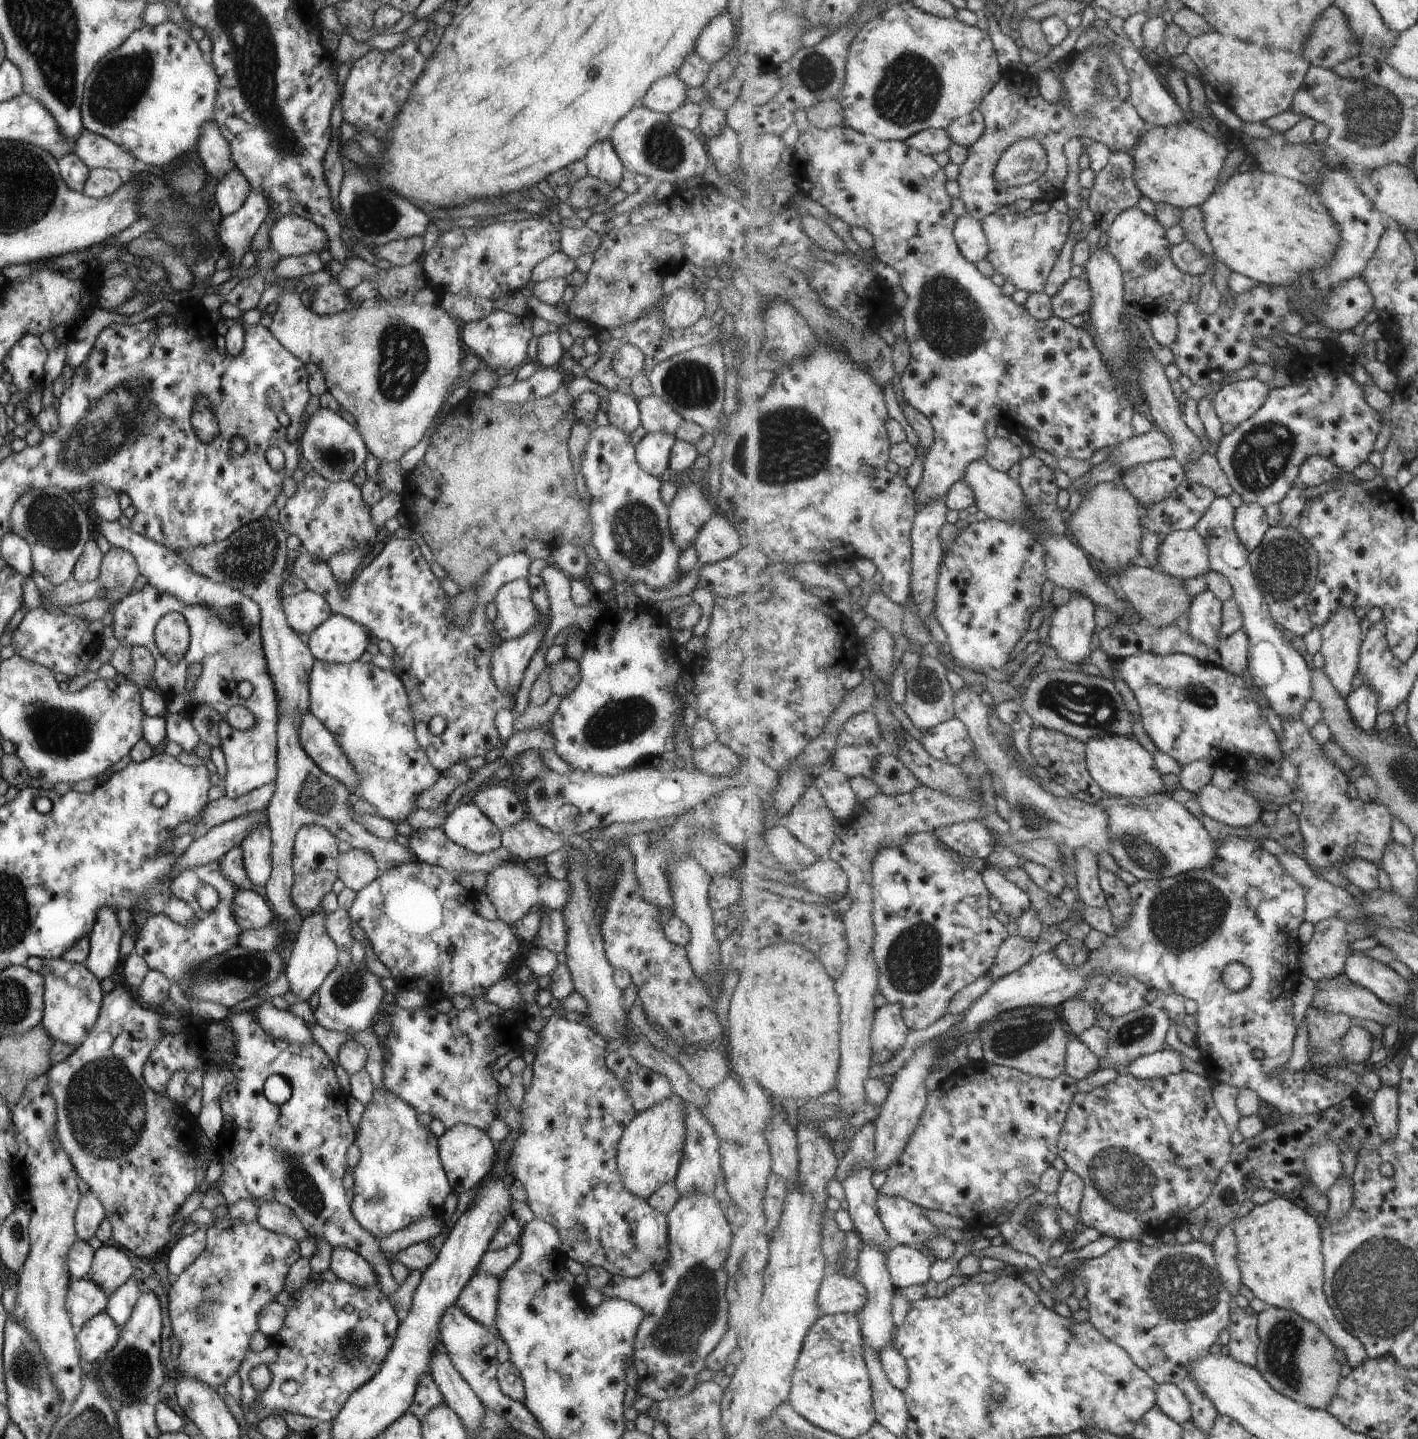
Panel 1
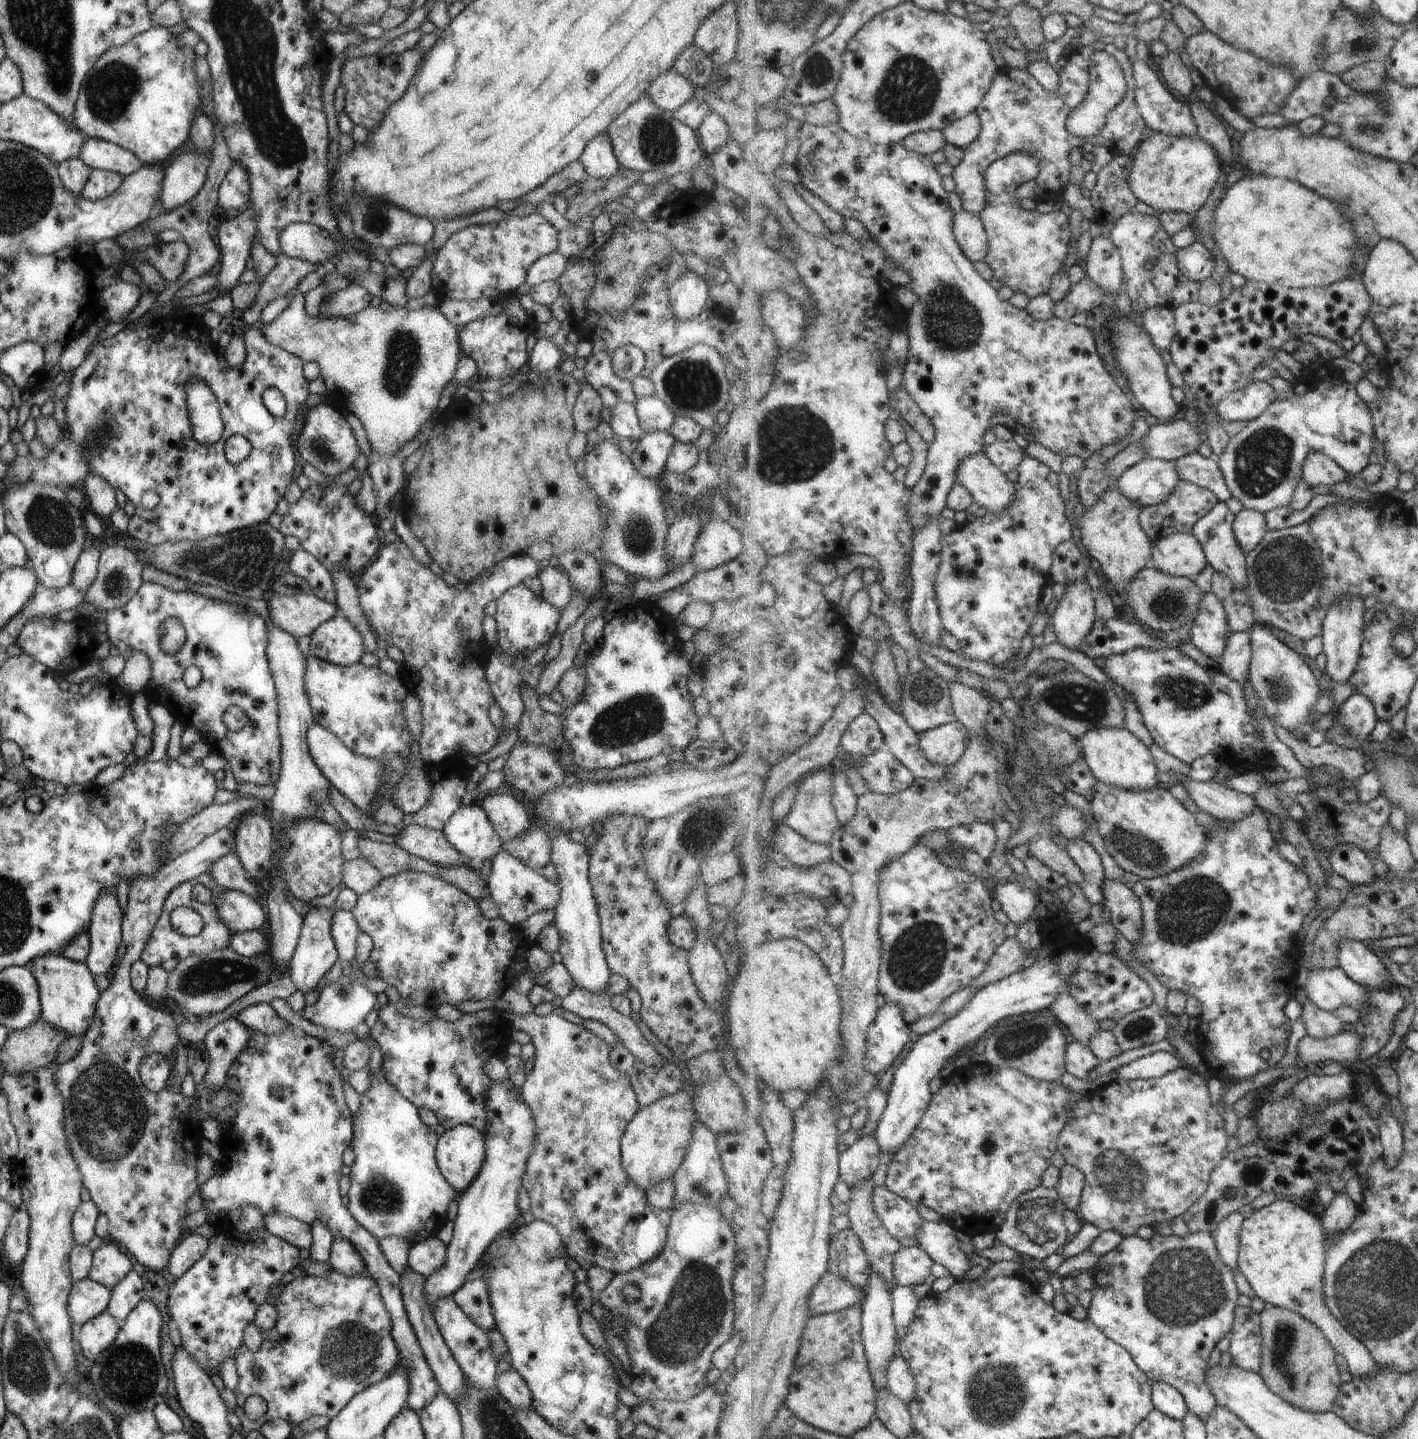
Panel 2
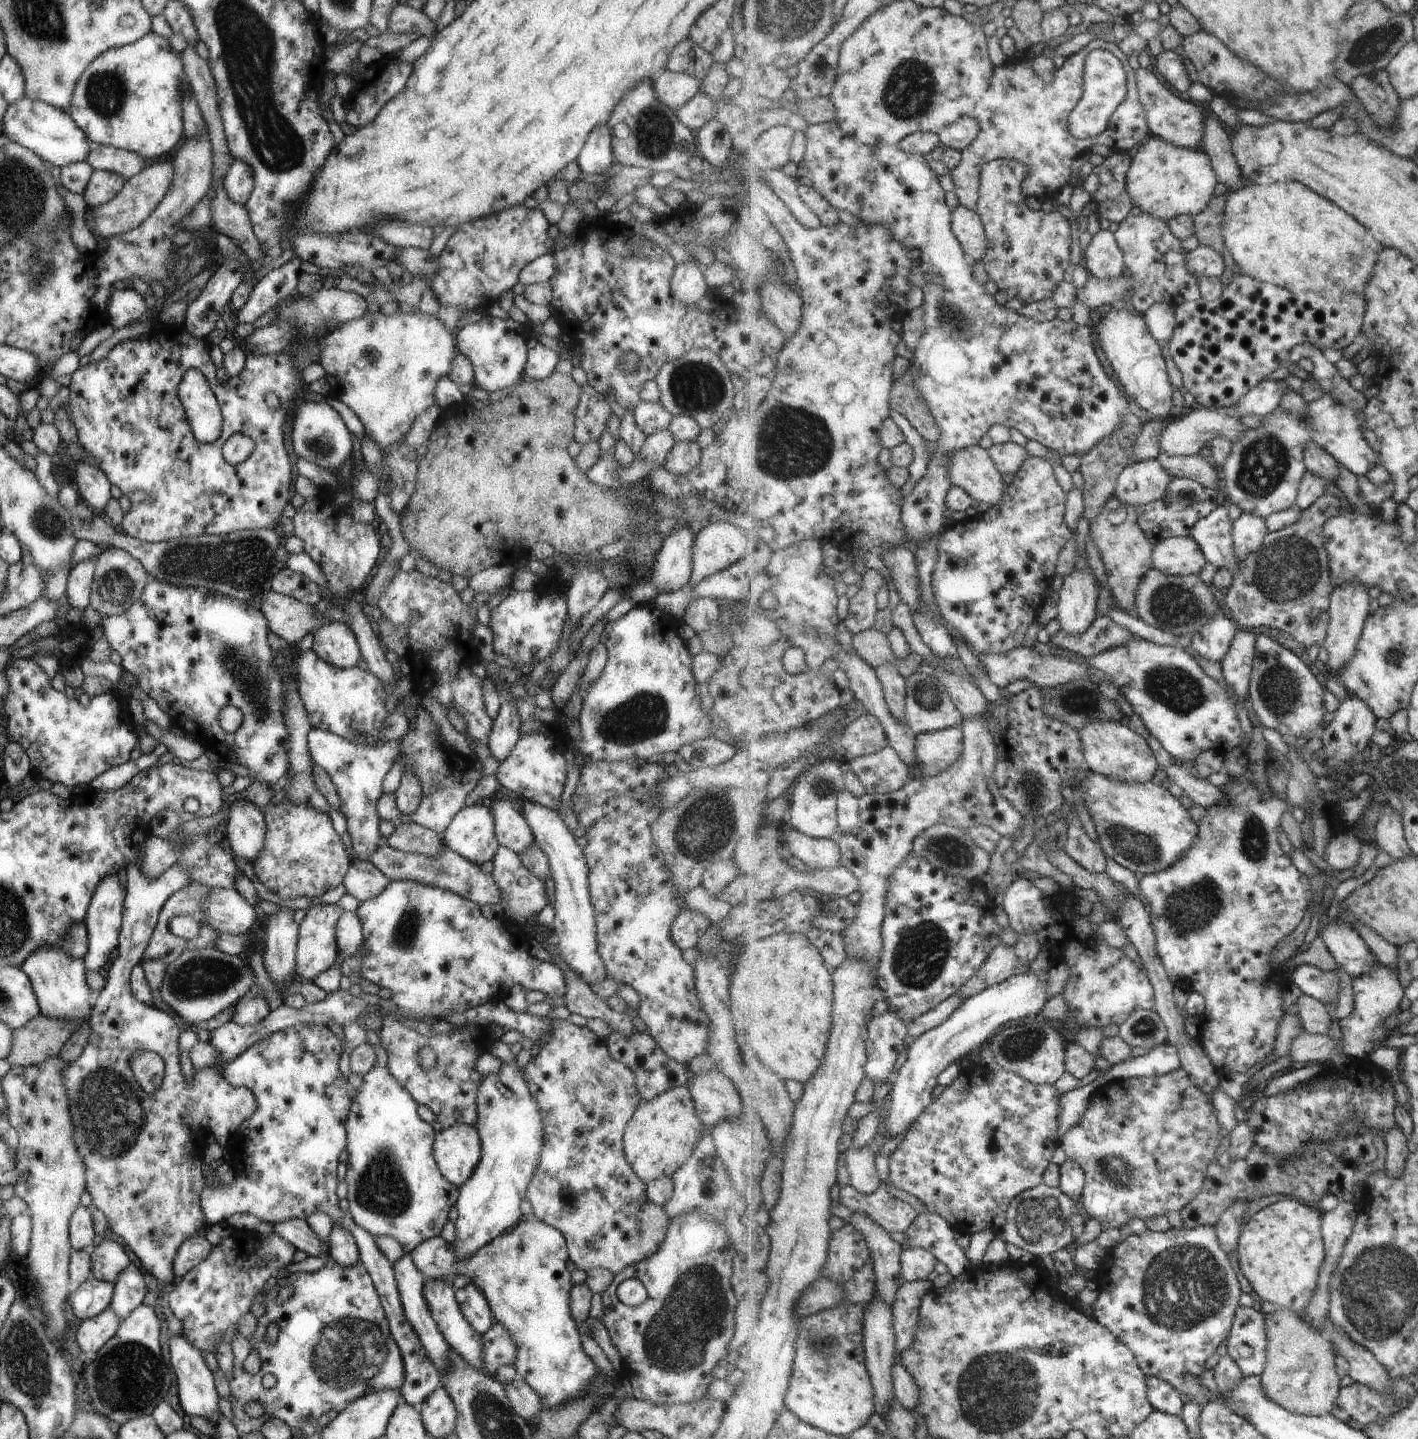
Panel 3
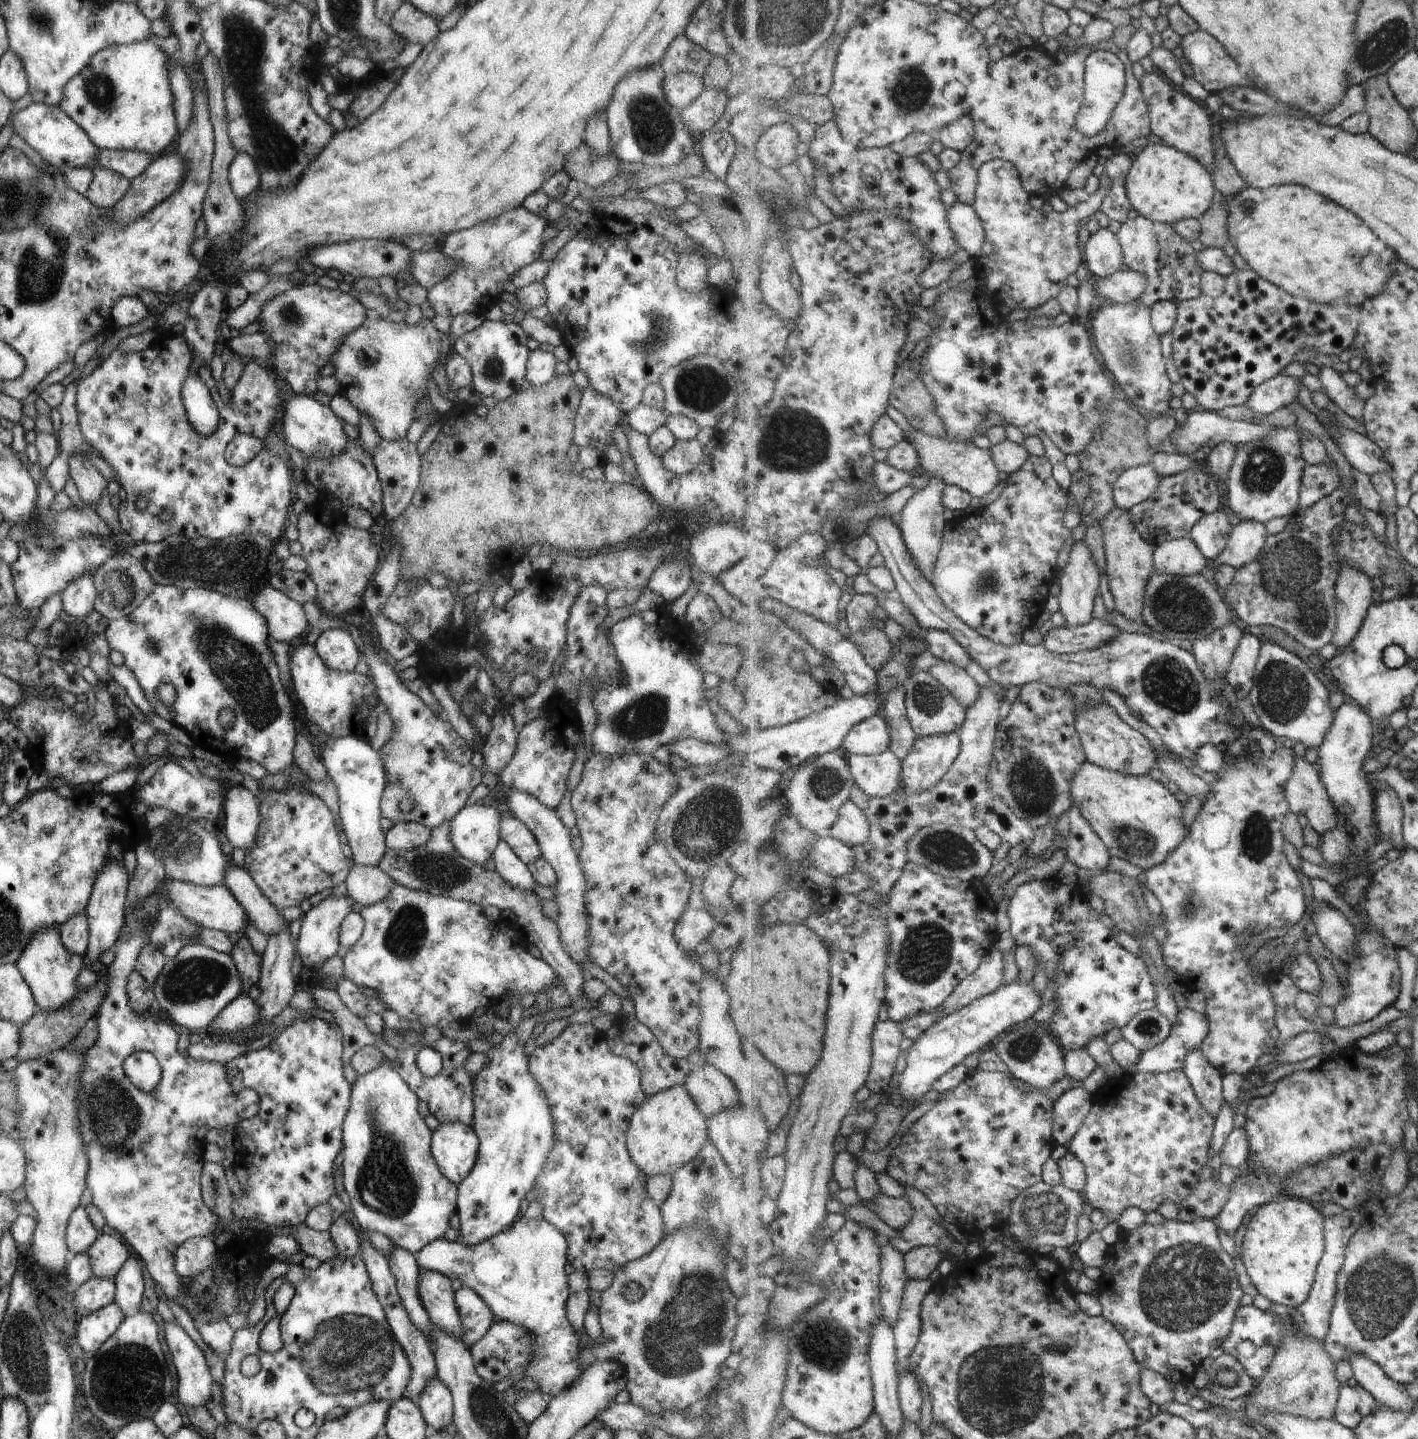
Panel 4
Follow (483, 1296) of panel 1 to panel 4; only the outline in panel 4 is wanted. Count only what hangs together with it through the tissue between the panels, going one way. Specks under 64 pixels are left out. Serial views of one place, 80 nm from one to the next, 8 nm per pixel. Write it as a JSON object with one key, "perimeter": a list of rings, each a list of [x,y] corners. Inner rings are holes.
{"perimeter":[[[463,1286],[454,1292],[454,1304],[461,1318],[461,1338],[469,1348],[483,1337],[495,1318],[487,1304],[471,1288]]]}

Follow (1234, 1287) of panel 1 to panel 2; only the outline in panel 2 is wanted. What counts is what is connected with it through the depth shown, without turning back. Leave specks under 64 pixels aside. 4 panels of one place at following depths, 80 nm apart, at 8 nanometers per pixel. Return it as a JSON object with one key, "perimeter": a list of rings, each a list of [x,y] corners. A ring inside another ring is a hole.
{"perimeter":[[[1235,1212],[1235,1214],[1227,1216],[1227,1218],[1221,1222],[1219,1228],[1212,1233],[1221,1260],[1225,1262],[1227,1268],[1231,1268],[1231,1272],[1233,1272],[1234,1269],[1239,1269],[1240,1235],[1243,1224],[1243,1214],[1241,1214],[1241,1212]]]}

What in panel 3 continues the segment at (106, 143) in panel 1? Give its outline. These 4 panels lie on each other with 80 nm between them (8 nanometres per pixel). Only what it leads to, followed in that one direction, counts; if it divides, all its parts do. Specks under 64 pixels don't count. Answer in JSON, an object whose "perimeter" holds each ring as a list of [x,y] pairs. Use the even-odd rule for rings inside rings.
{"perimeter":[[[93,142],[85,162],[92,170],[113,172],[119,174],[123,180],[132,178],[148,164],[139,154]]]}

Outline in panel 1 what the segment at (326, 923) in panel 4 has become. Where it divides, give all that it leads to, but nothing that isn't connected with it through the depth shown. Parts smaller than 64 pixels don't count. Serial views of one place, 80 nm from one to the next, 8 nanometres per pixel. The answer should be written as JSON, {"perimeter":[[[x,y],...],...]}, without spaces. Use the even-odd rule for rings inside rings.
{"perimeter":[[[312,912],[311,916],[303,919],[295,939],[287,948],[282,974],[289,984],[289,992],[295,994],[299,1002],[307,1001],[317,991],[325,976],[333,970],[333,966],[337,963],[338,948],[326,934],[325,916],[326,912]]]}

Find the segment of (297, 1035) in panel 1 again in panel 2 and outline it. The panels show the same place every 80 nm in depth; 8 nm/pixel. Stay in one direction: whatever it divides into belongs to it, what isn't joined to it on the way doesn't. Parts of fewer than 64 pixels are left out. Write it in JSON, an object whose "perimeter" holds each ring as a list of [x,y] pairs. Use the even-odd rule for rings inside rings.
{"perimeter":[[[269,1003],[249,1005],[243,1008],[235,1019],[247,1029],[251,1028],[265,1035],[277,1034],[277,1032],[281,1032],[283,1028],[294,1027],[279,1017]]]}

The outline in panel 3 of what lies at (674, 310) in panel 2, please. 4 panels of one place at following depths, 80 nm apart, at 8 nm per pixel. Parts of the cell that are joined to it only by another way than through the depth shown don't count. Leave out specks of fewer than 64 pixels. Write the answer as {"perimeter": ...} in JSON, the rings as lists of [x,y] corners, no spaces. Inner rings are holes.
{"perimeter":[[[695,261],[676,264],[670,279],[670,292],[674,300],[687,305],[696,304],[709,292],[703,267]]]}

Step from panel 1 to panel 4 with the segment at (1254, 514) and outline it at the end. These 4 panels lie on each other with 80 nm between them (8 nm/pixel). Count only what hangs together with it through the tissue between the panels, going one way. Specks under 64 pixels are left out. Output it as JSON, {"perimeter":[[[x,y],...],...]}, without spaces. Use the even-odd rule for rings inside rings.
{"perimeter":[[[1240,520],[1234,526],[1233,533],[1225,548],[1225,552],[1217,559],[1217,563],[1241,569],[1253,562],[1267,544],[1267,528],[1261,522]]]}

